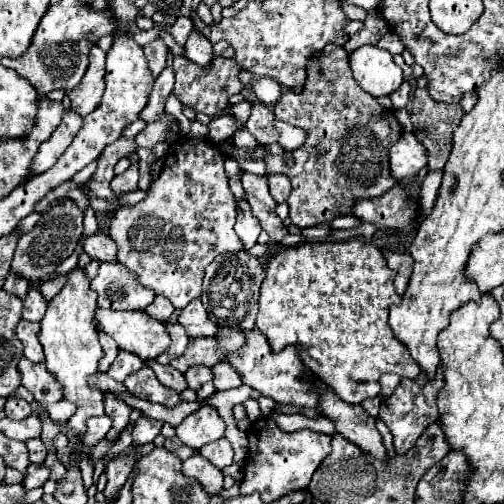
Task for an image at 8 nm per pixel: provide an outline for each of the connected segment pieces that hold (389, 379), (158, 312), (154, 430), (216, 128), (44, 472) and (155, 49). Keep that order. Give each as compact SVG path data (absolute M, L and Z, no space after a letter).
M384 375L384 377L380 377L380 385L382 385L380 397L388 399L390 393L400 385L400 377L396 377L396 375Z
M156 295L156 299L154 299L154 303L152 305L148 305L148 309L146 309L154 319L158 319L158 321L166 321L172 313L174 313L174 307L170 305L170 301L166 299L166 297L160 297L160 295Z
M142 415L132 429L132 445L152 443L154 437L160 433L160 429L162 429L162 421L156 421L156 419Z
M222 113L208 125L208 129L210 129L210 139L214 143L230 141L236 133L236 117L232 113Z
M28 465L28 473L26 473L26 477L24 477L24 487L26 489L36 489L36 487L42 487L44 483L46 483L46 479L48 479L48 475L50 475L50 471L44 467L44 465Z
M156 39L156 41L148 43L148 45L144 45L144 55L146 55L146 61L148 61L148 69L150 69L152 77L156 79L166 67L168 47L164 45L162 39Z

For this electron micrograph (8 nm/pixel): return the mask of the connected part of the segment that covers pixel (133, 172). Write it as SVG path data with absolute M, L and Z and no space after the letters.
M134 161L122 175L116 175L112 179L112 191L114 193L126 193L126 191L136 191L138 187L138 161Z

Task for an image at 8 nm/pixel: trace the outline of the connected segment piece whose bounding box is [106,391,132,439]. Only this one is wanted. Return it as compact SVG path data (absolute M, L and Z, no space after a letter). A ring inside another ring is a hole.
M106 391L106 415L110 415L114 421L114 425L112 425L114 429L108 433L108 439L114 439L118 435L118 431L128 425L130 411L132 409L120 397L116 397L112 391Z

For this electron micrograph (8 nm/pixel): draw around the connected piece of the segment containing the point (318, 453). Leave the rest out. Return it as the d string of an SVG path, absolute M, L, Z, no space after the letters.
M262 419L250 425L248 441L250 441L248 459L244 467L244 479L240 483L240 495L250 495L258 491L264 503L270 503L290 491L306 489L318 465L332 451L328 435L322 435L310 429L286 433L276 425L276 421L262 421Z

